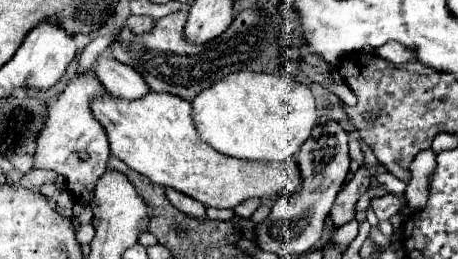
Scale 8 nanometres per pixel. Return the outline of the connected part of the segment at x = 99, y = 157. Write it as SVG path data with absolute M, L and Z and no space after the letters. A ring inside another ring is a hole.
M90 71L84 75L74 75L68 79L68 85L64 93L50 103L46 111L46 123L36 139L36 151L34 151L34 167L32 169L52 169L58 175L66 177L68 191L74 195L76 203L90 205L94 199L94 187L102 173L106 173L106 161L110 157L110 145L108 137L102 131L102 125L94 119L90 111L90 99L106 93L98 77ZM76 151L86 151L90 155L88 161L80 161L76 157Z

